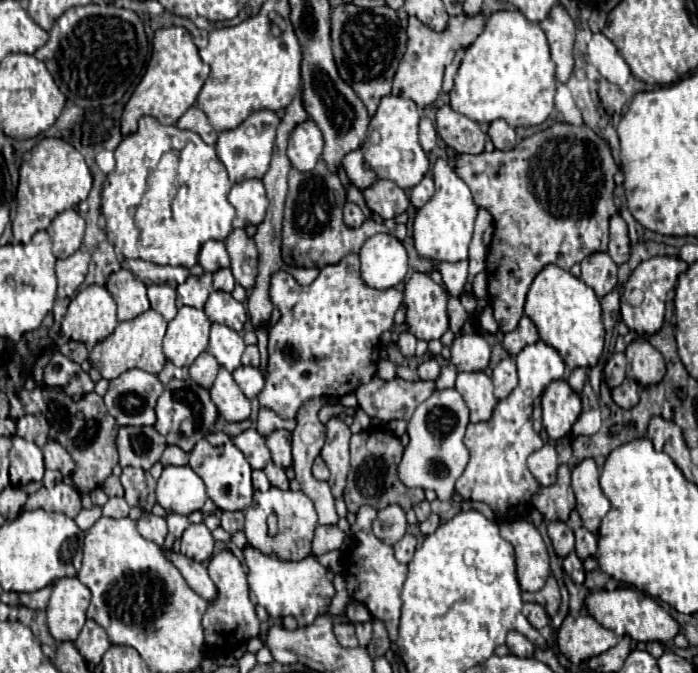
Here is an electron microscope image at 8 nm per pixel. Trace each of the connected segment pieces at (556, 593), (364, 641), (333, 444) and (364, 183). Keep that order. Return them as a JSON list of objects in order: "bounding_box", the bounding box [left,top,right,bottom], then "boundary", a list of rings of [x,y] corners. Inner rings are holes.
[{"bounding_box":[522,576,560,616],"boundary":[[[554,576],[548,578],[546,586],[540,592],[534,592],[534,594],[524,592],[522,600],[524,602],[536,602],[536,604],[544,606],[544,610],[548,612],[548,616],[554,616],[558,612],[558,606],[560,606],[560,590],[558,590],[558,584],[556,584]]]},{"bounding_box":[356,622,372,646],"boundary":[[[360,622],[360,624],[356,624],[356,634],[358,634],[360,646],[368,646],[368,642],[372,638],[372,622]]]},{"bounding_box":[320,418,350,498],"boundary":[[[330,418],[326,422],[328,428],[328,440],[320,452],[322,460],[326,462],[330,470],[330,488],[334,498],[344,498],[346,494],[346,476],[350,468],[350,454],[348,454],[348,442],[350,442],[350,428],[340,418]]]},{"bounding_box":[344,150,378,192],"boundary":[[[354,150],[354,152],[350,152],[350,154],[344,156],[344,170],[346,170],[348,178],[352,180],[352,184],[360,192],[364,192],[366,188],[374,186],[376,180],[378,180],[378,176],[374,174],[374,170],[366,164],[366,160],[362,156],[362,150]]]}]

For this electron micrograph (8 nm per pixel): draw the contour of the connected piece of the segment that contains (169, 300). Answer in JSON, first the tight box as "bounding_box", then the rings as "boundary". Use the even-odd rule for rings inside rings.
{"bounding_box":[148,286,176,320],"boundary":[[[148,286],[148,300],[152,310],[162,314],[166,320],[176,316],[176,290],[172,286]]]}

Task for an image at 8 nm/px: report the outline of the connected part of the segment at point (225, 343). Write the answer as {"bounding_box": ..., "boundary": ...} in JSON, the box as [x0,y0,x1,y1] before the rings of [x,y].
{"bounding_box":[208,324,246,372],"boundary":[[[212,324],[208,352],[228,372],[234,372],[240,366],[240,358],[242,358],[244,348],[246,348],[246,344],[238,332],[234,332],[232,328],[222,326],[222,324]]]}

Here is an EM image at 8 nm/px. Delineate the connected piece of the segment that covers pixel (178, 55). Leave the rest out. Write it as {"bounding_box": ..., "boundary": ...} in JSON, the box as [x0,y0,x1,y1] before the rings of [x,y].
{"bounding_box":[122,26,210,136],"boundary":[[[170,26],[156,30],[154,42],[152,42],[152,58],[148,62],[146,74],[132,92],[128,104],[124,106],[122,114],[122,134],[128,136],[136,132],[138,118],[142,116],[154,116],[160,124],[176,124],[178,118],[194,106],[198,92],[202,84],[206,82],[210,74],[210,66],[202,62],[196,44],[192,42],[192,36],[186,28]]]}

